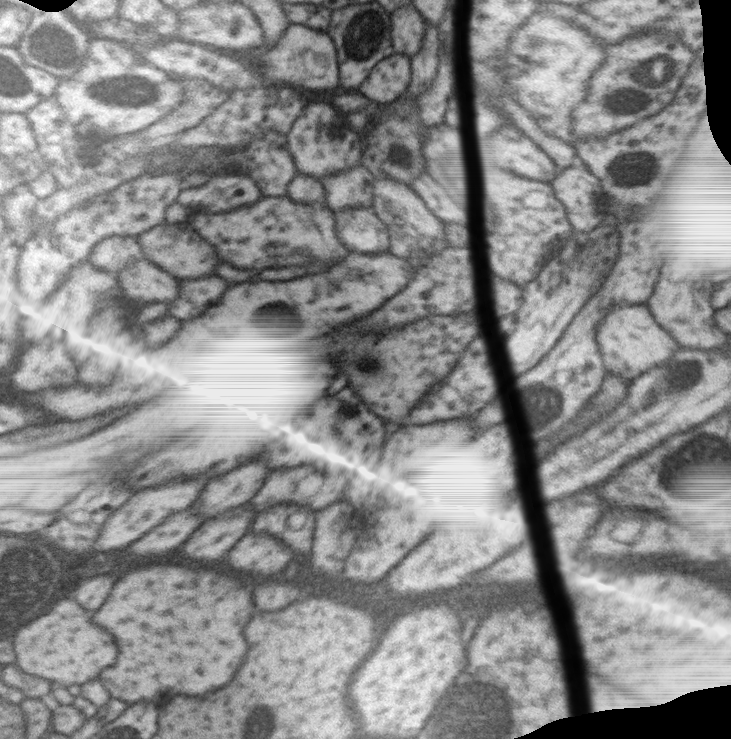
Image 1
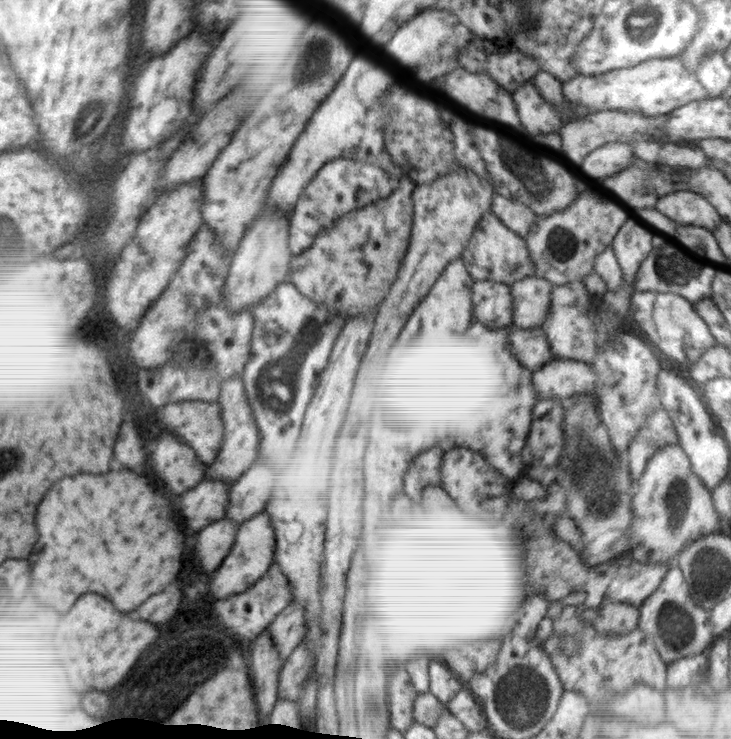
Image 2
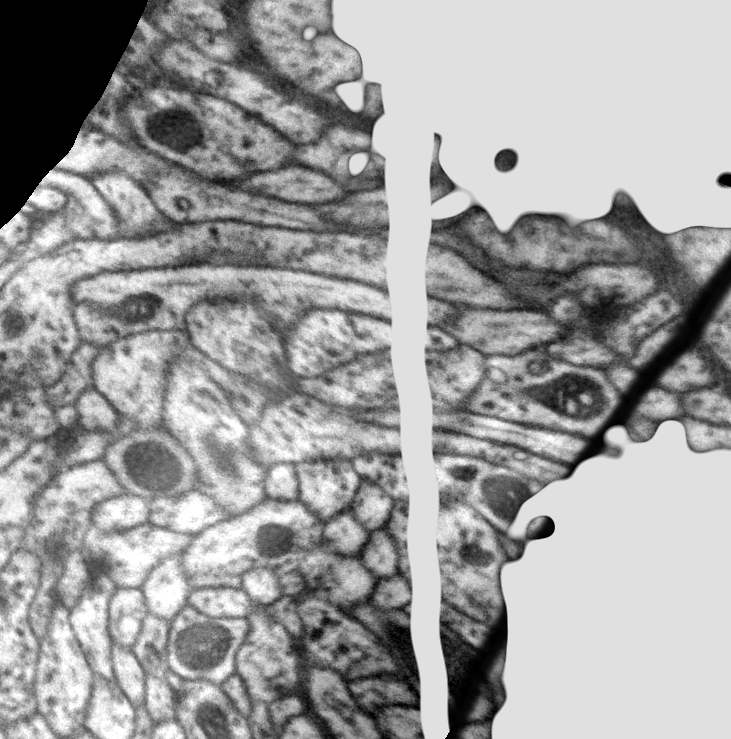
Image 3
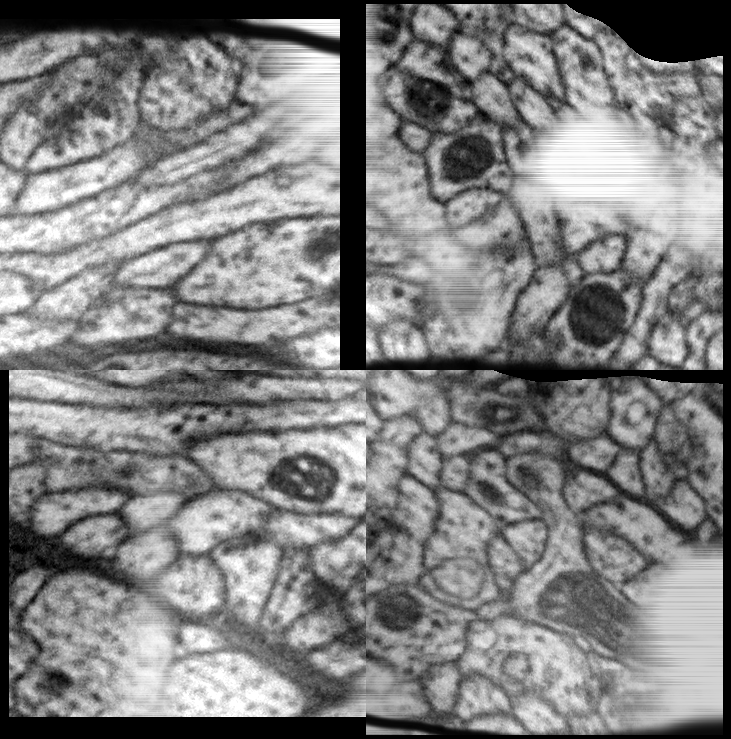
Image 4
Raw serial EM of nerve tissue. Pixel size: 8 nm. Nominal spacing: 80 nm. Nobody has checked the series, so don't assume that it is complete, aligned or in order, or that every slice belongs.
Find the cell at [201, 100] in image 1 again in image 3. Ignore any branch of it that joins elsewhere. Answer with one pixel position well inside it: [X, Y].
[386, 689]

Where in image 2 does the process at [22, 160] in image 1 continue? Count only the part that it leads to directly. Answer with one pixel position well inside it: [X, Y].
[609, 615]

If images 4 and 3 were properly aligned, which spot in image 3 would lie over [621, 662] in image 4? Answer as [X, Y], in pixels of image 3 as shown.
[467, 642]

